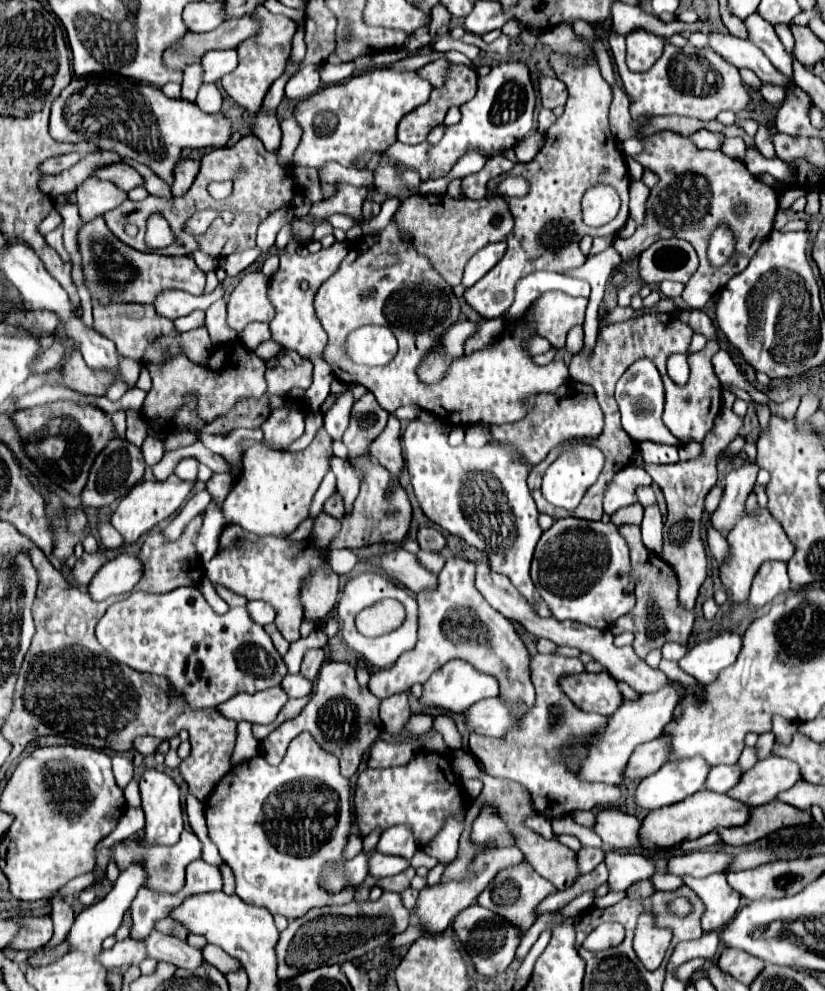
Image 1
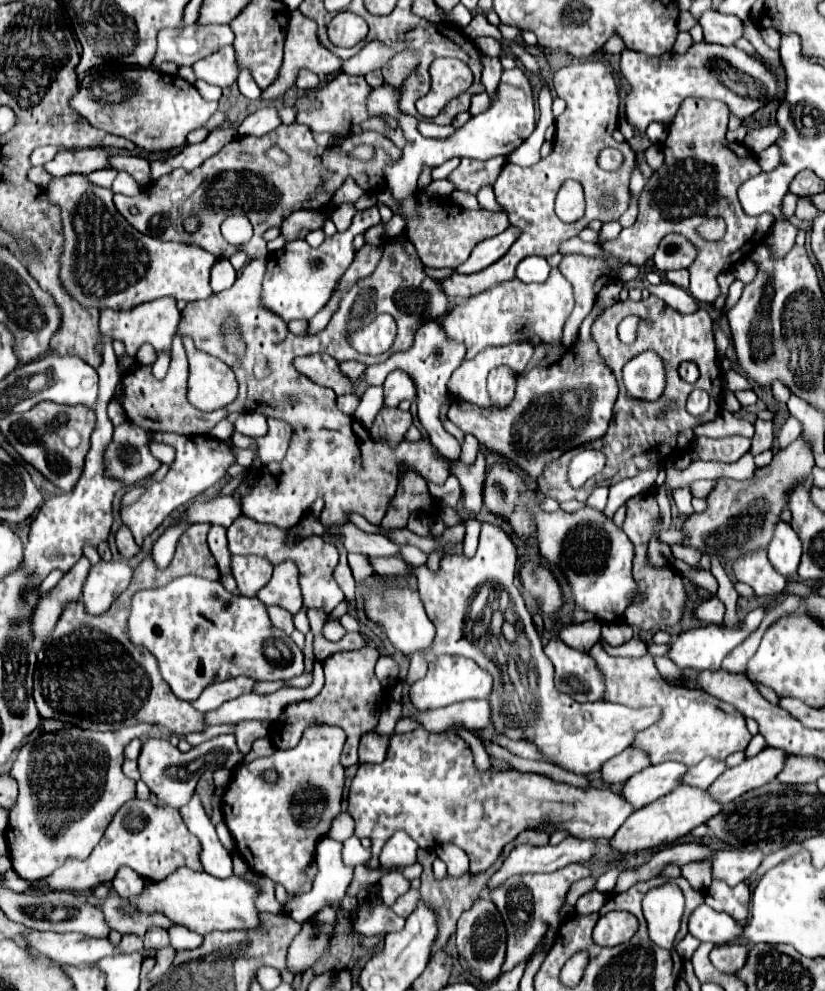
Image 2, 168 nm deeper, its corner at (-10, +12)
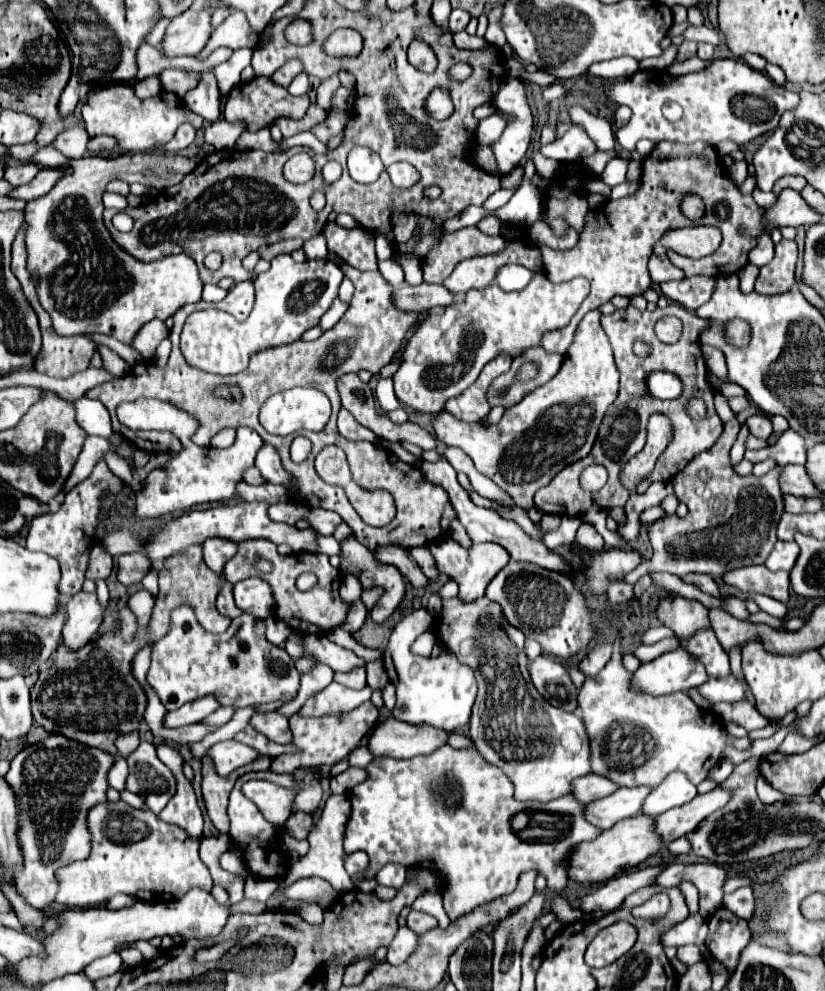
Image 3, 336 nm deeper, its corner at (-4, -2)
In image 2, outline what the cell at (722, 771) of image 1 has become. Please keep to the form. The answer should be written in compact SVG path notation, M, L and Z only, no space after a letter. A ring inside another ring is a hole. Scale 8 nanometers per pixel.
M707 757L707 759L703 759L699 765L689 767L687 775L683 777L683 783L685 783L685 785L693 785L693 787L707 789L725 769L727 769L725 761L717 761L717 759L713 759L713 757Z

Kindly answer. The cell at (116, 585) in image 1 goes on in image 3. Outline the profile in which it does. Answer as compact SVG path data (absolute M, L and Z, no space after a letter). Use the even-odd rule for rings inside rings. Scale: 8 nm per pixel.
M77 593L67 601L65 611L67 611L67 621L63 627L61 643L69 651L79 651L97 633L103 621L103 609L97 601L97 595Z

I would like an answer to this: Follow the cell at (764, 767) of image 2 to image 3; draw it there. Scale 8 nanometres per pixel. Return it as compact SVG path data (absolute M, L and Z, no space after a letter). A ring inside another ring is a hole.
M713 789L709 793L697 795L691 803L673 807L671 811L655 817L655 831L661 835L663 843L671 843L689 831L693 831L707 815L717 811L729 801L729 791L725 789Z

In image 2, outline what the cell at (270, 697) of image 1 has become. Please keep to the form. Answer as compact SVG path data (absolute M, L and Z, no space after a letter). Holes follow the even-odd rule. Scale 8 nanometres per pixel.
M235 677L235 679L223 681L223 683L215 683L215 685L209 685L205 689L205 693L201 693L201 697L197 701L193 701L191 705L201 713L209 713L213 709L219 709L225 701L231 701L239 695L253 691L255 685L257 685L257 681L253 681L249 677Z

